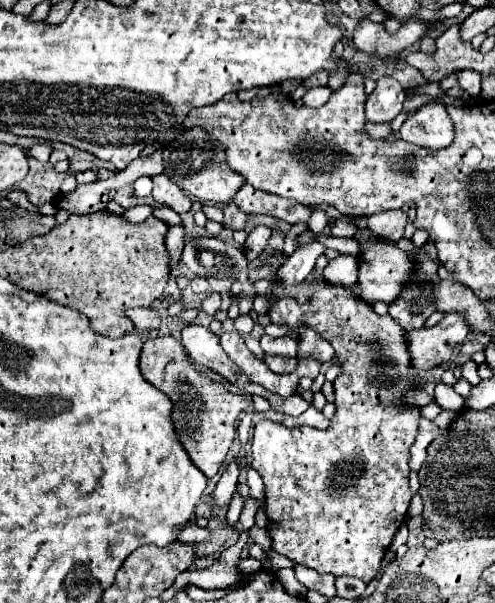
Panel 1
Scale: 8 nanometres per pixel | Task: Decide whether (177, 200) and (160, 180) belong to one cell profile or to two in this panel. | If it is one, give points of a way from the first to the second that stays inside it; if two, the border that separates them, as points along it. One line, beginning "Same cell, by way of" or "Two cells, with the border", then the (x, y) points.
Same cell, by way of (163, 195)

